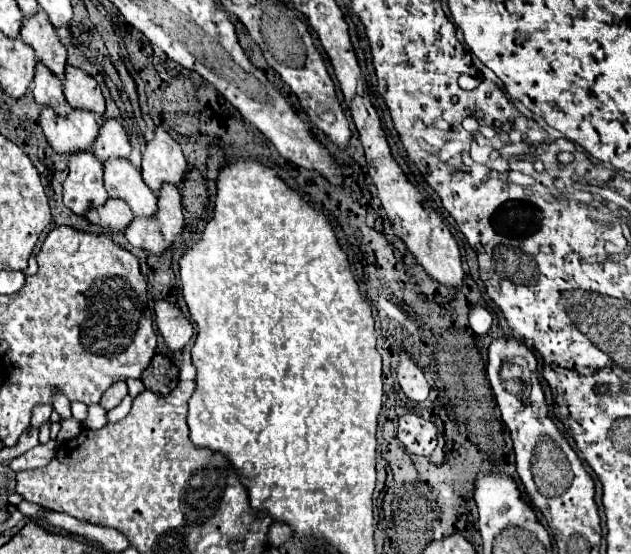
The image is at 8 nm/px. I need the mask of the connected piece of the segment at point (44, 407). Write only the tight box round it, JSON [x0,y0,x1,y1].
[31,404,53,430]

